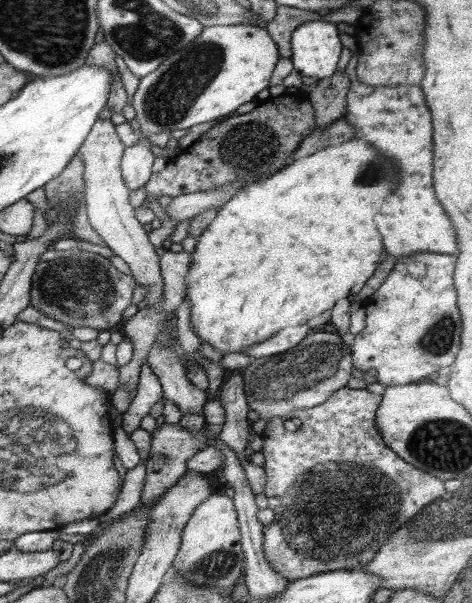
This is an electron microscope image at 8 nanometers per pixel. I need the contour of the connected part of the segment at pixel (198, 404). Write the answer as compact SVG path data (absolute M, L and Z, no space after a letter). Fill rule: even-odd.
M151 348L147 362L161 384L163 400L171 400L183 416L203 416L207 392L195 388L189 382L187 372L181 368L175 352L161 352L159 348Z

